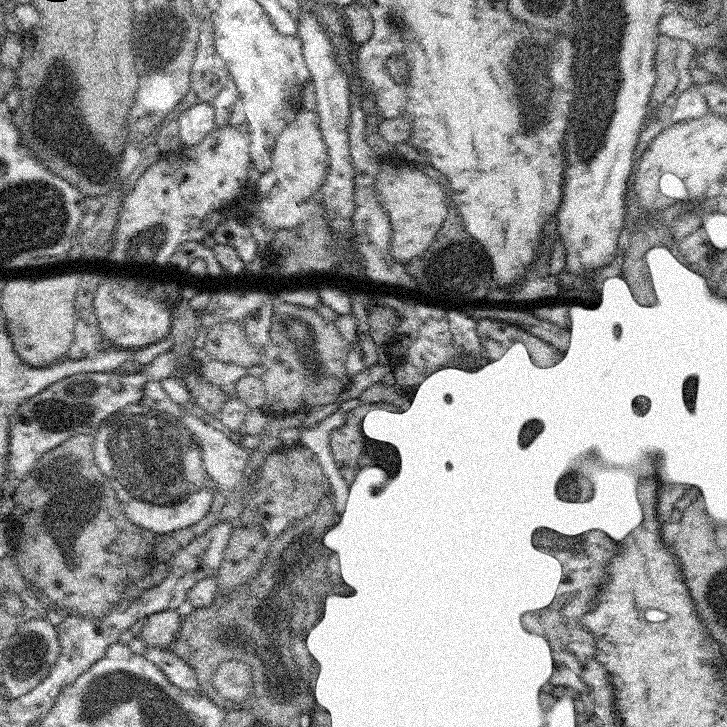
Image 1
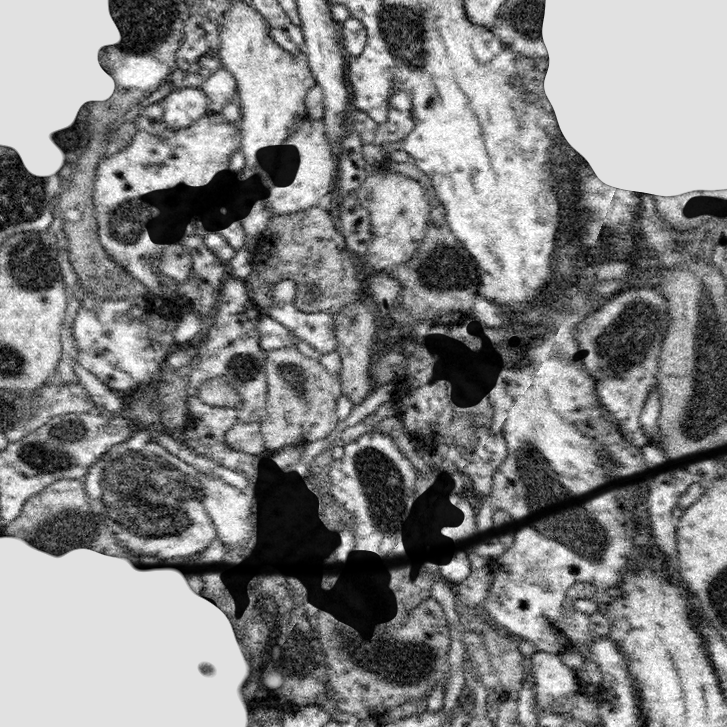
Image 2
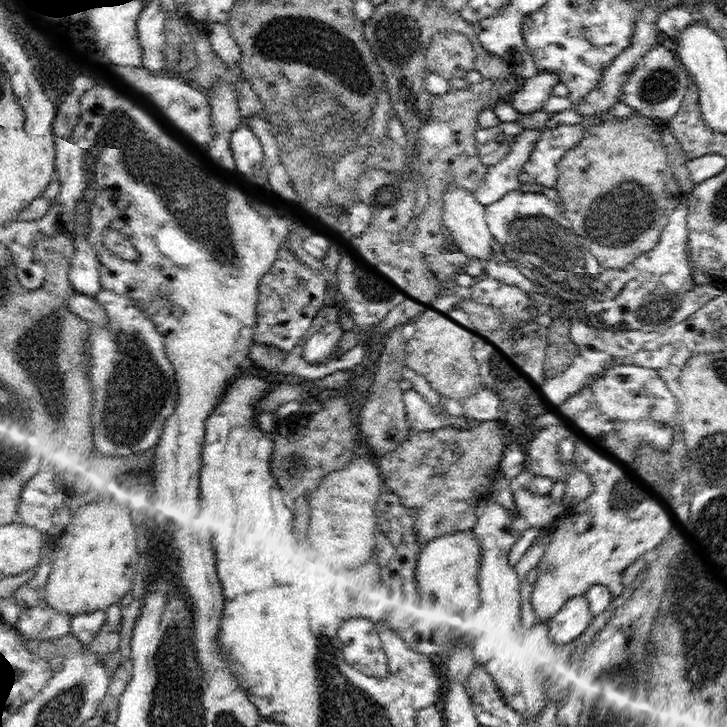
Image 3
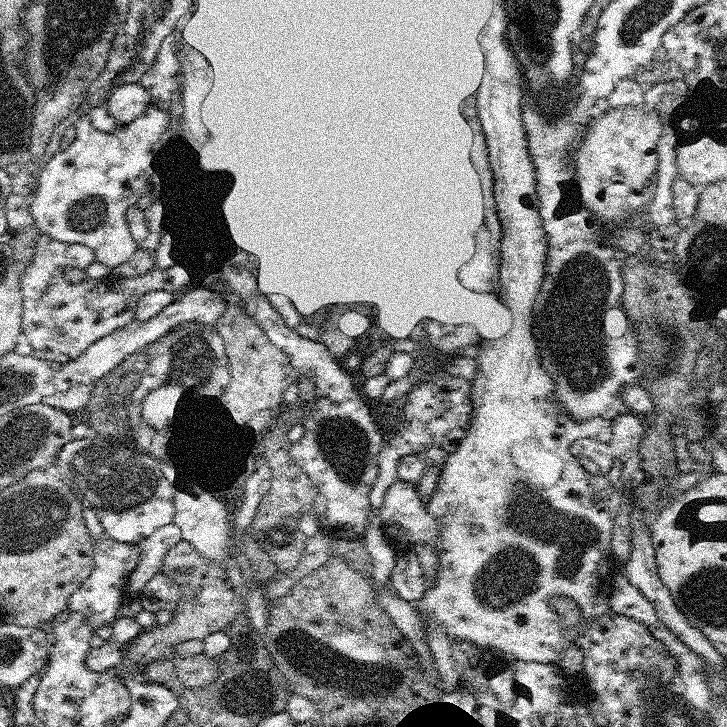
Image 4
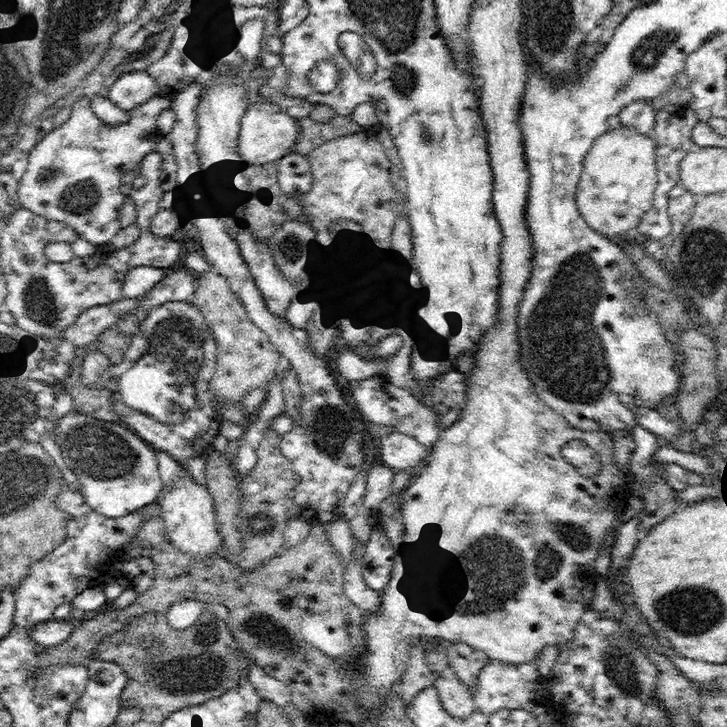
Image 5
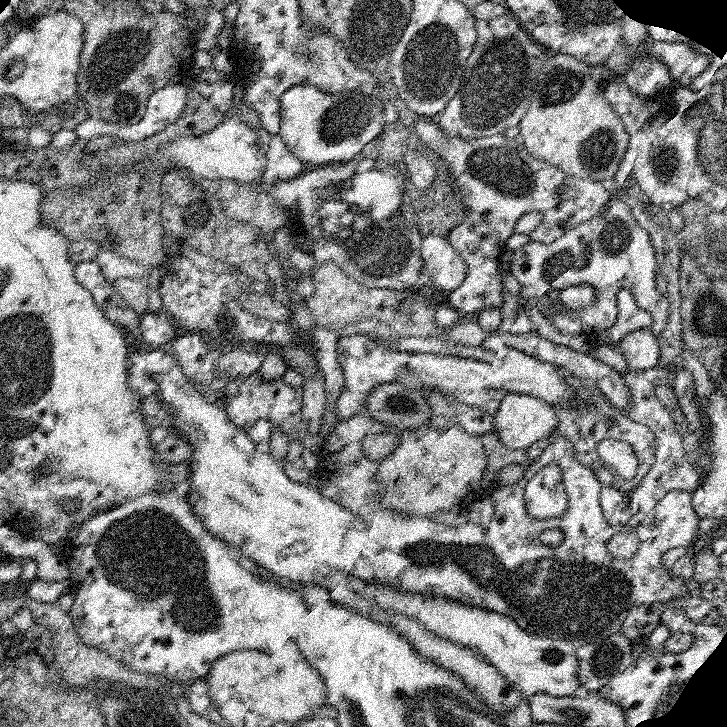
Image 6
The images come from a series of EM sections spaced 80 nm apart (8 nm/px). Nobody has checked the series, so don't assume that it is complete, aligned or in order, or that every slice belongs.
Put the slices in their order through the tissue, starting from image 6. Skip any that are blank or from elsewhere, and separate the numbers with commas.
6, 5, 4, 3, 2, 1

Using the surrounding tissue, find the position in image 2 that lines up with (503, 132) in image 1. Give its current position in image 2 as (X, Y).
(492, 138)

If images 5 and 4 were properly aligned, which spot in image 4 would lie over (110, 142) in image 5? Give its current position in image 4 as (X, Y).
(113, 159)

